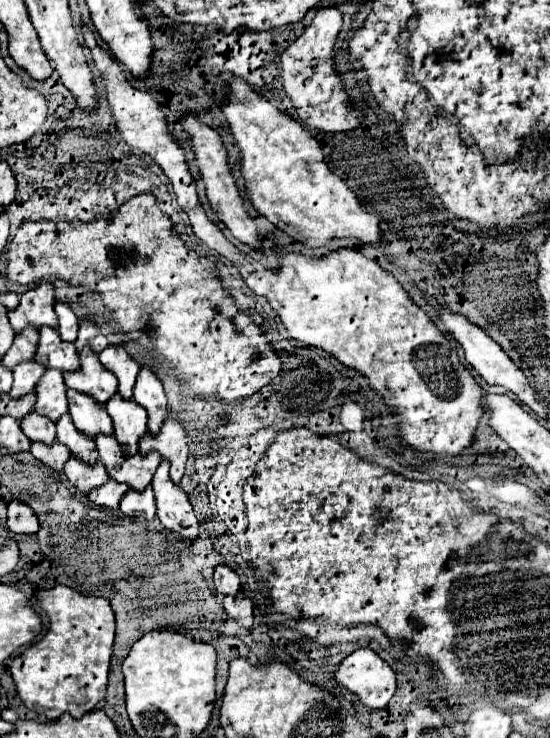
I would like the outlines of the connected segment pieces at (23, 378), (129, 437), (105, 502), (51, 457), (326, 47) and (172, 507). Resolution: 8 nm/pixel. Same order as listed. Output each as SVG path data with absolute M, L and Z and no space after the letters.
M23 362L21 366L13 368L13 388L11 398L21 398L25 394L31 394L39 382L39 378L45 374L45 368L33 362Z
M119 394L109 398L105 404L113 428L115 428L115 438L121 444L121 448L127 454L137 454L139 452L139 440L147 434L147 414L141 406L137 406L133 400L125 402Z
M109 480L109 482L105 482L101 488L91 490L91 492L89 492L89 500L91 500L93 504L105 508L105 510L119 510L119 502L121 502L121 498L125 496L127 490L129 490L129 488L125 488L123 484Z
M55 442L53 446L41 446L41 444L33 444L31 446L31 454L39 460L39 462L43 462L45 466L49 466L51 470L55 470L55 472L61 472L63 470L63 466L69 462L69 458L71 458L71 454L69 454L69 450L65 450L65 446L61 446L59 442Z
M335 6L319 8L313 24L307 26L305 34L301 34L283 54L281 54L281 76L283 76L283 92L291 98L293 108L299 120L321 132L345 132L361 124L361 112L353 112L347 102L347 94L343 90L343 82L335 76L333 70L333 44L341 30L343 16Z
M161 460L151 480L151 486L155 492L155 502L157 502L157 518L161 520L161 524L183 538L195 540L199 522L193 514L193 506L187 494L177 484L171 482L169 464L165 460Z

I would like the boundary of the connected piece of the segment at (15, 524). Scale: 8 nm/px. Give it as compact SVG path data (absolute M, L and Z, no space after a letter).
M13 500L7 506L7 528L15 534L35 534L39 530L39 520L29 506Z

